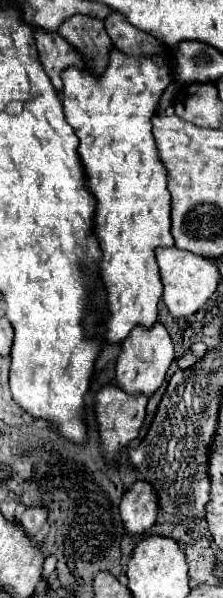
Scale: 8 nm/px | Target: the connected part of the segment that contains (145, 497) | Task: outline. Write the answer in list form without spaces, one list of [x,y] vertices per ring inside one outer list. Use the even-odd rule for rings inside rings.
[[[137,479],[133,487],[123,495],[121,519],[127,533],[137,535],[147,531],[157,519],[157,493],[151,483]]]

